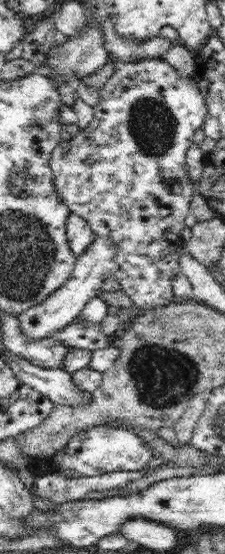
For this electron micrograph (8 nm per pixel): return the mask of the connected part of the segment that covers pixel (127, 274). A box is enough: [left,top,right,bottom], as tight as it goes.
[18,58,207,339]

